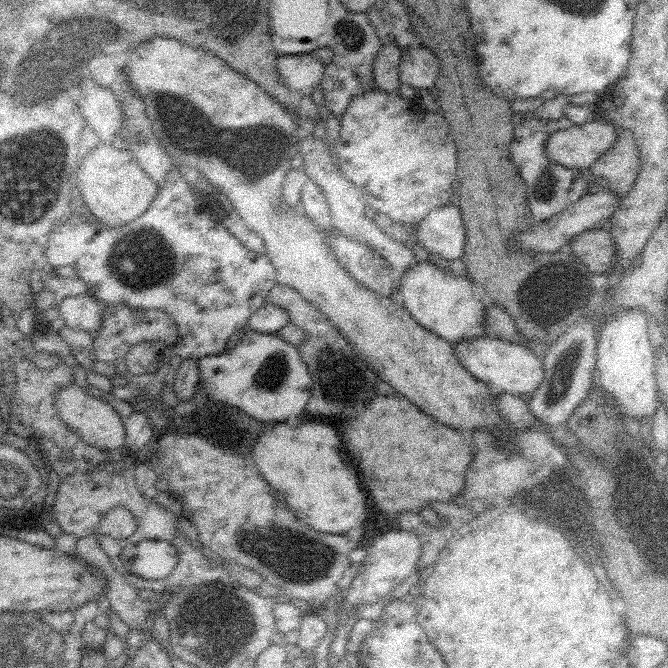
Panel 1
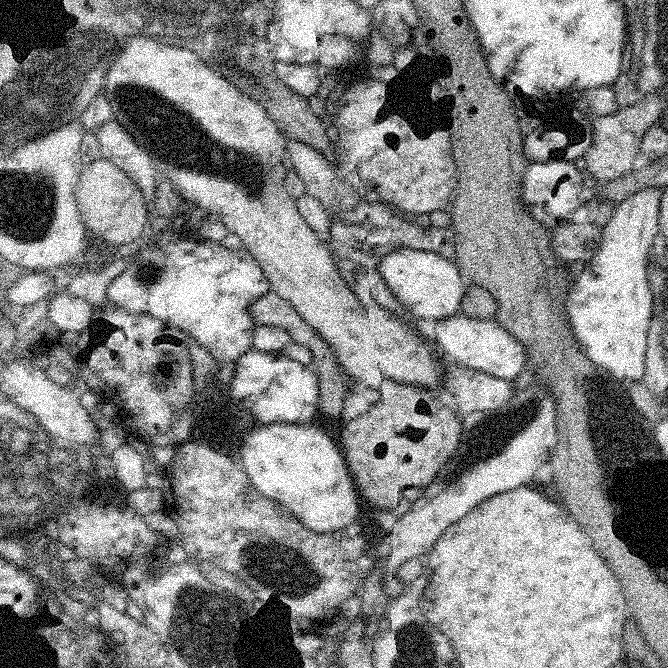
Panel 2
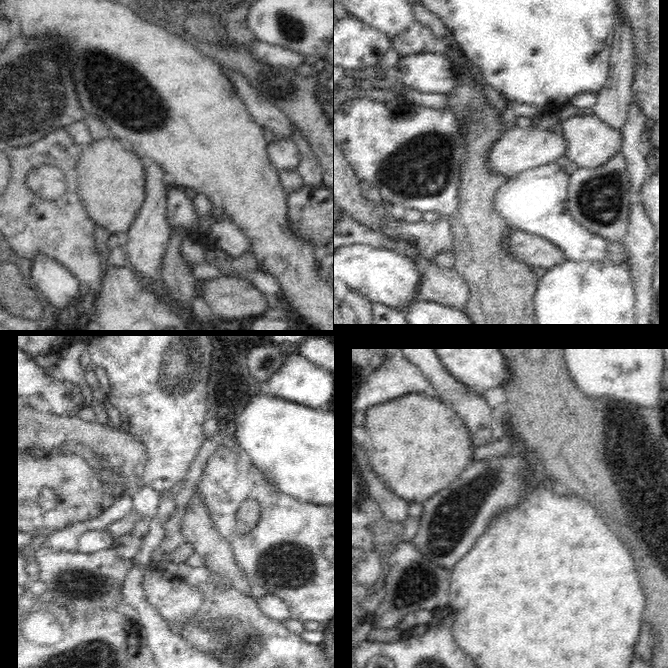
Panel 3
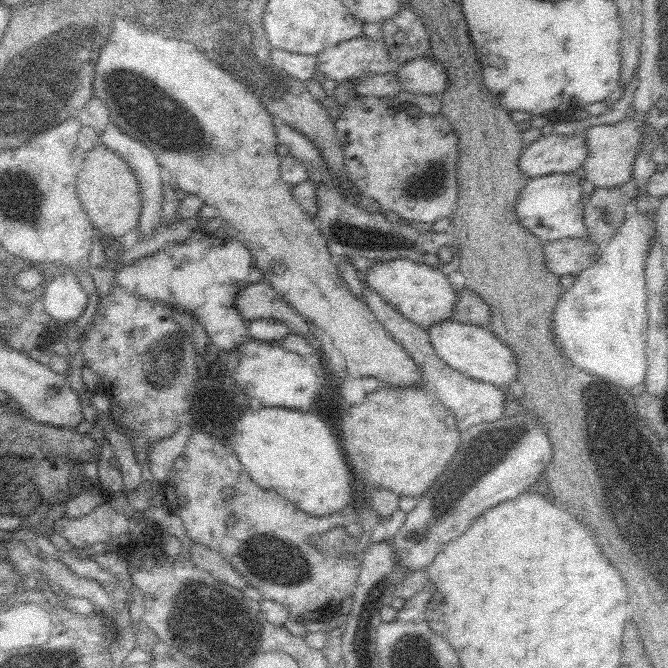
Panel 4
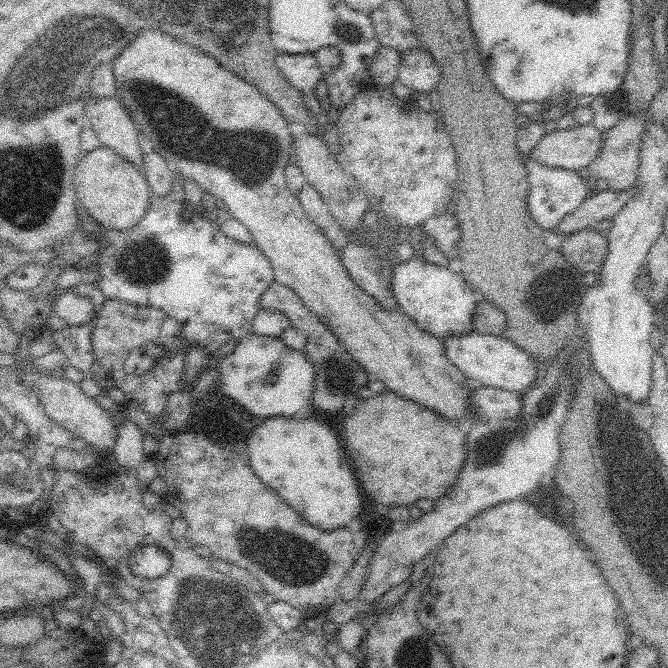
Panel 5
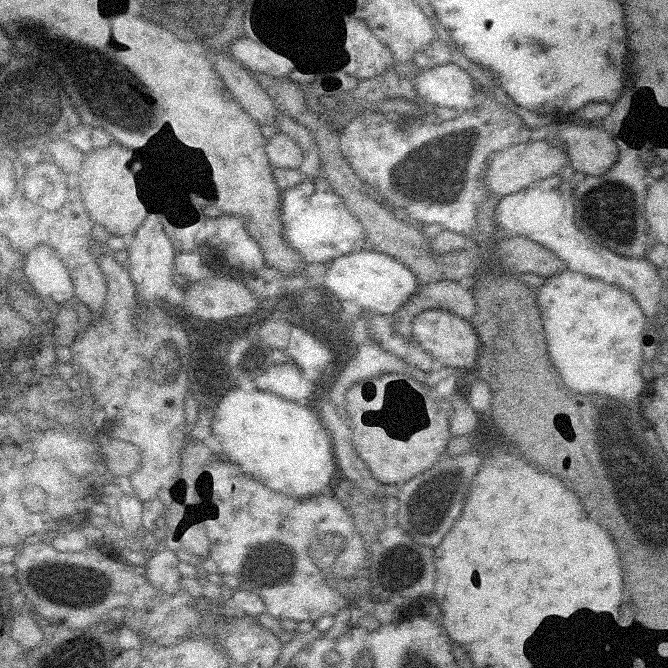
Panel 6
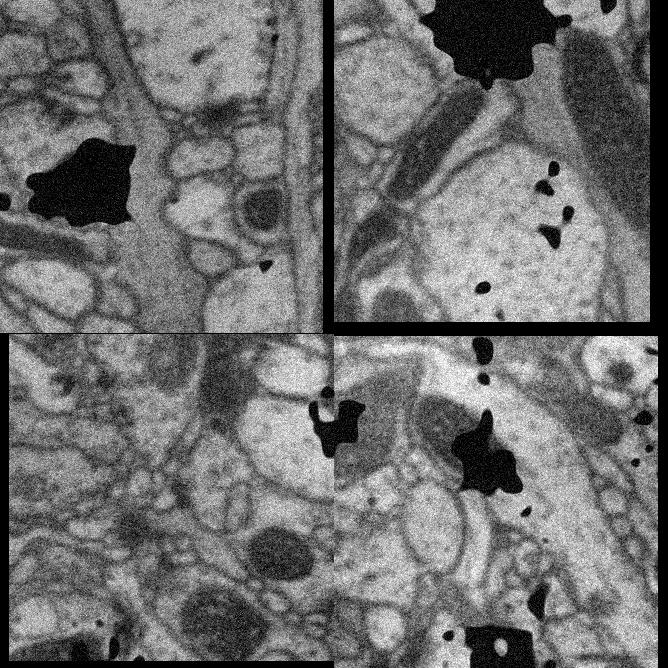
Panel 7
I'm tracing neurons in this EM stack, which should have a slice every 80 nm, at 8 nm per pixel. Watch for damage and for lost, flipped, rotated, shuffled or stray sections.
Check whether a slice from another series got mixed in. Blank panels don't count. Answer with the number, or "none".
none

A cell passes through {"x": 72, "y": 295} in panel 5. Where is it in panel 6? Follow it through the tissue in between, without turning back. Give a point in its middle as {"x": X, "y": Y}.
{"x": 45, "y": 272}

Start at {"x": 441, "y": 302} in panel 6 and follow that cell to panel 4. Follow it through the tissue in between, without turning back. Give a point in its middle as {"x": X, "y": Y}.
{"x": 470, "y": 309}

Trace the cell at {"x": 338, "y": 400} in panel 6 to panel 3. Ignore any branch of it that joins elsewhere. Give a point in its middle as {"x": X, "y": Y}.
{"x": 396, "y": 377}

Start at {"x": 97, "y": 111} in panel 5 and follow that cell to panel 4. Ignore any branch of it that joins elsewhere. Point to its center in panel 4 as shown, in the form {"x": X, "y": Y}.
{"x": 147, "y": 170}

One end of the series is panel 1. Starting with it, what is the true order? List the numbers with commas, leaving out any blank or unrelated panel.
1, 5, 2, 4, 7, 3, 6

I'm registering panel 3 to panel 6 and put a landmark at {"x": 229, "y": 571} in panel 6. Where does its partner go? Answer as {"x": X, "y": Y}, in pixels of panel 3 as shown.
{"x": 246, "y": 573}

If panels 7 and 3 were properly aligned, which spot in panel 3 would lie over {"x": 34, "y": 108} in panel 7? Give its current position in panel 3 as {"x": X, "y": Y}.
{"x": 371, "y": 100}

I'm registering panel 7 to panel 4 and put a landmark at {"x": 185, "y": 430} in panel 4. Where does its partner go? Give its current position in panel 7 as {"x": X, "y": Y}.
{"x": 194, "y": 423}

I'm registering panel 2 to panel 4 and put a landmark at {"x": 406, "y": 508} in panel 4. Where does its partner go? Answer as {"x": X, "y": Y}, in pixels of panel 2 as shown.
{"x": 405, "y": 497}

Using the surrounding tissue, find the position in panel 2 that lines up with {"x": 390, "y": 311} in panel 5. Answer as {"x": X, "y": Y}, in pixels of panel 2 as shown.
{"x": 389, "y": 300}

